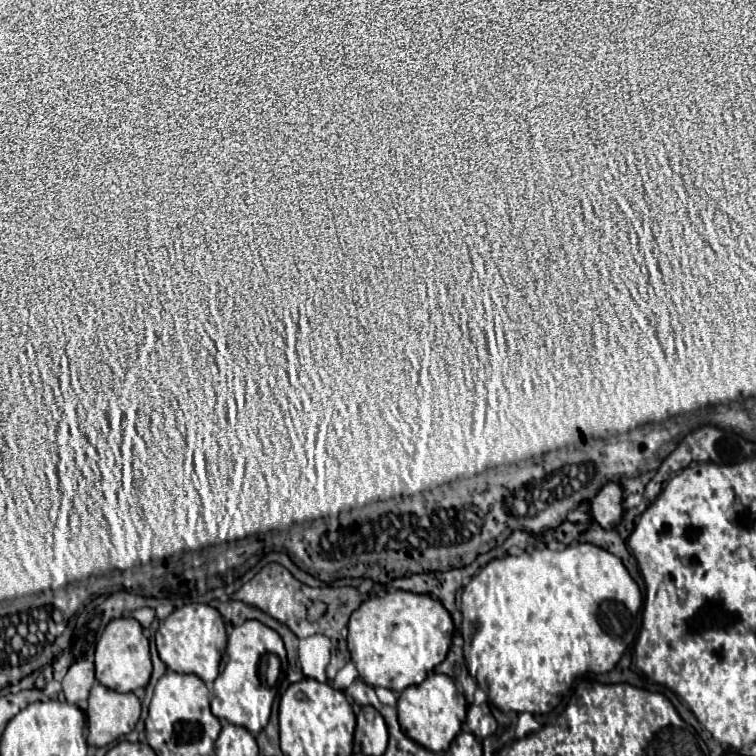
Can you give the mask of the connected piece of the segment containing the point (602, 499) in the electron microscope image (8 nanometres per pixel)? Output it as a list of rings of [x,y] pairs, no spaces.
[[[609,481],[597,497],[591,501],[591,517],[603,527],[603,529],[613,529],[621,523],[623,519],[623,487],[615,481]]]

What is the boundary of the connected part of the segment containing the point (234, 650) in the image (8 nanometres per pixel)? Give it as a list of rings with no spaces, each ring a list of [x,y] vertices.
[[[255,619],[245,621],[228,635],[226,650],[222,657],[225,665],[211,689],[212,713],[233,725],[241,725],[249,729],[253,735],[257,735],[267,725],[271,715],[271,705],[275,699],[273,687],[269,687],[265,679],[269,655],[285,655],[285,645],[281,635],[277,635],[277,631],[273,631],[271,627],[257,623]]]

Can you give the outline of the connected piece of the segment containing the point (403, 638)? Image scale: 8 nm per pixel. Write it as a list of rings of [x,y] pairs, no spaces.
[[[397,589],[369,596],[351,613],[347,629],[351,659],[361,679],[393,691],[419,685],[445,659],[453,637],[451,615],[437,599]]]

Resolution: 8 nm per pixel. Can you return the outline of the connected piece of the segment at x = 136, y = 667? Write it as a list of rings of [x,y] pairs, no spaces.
[[[121,617],[121,619],[113,619],[95,649],[95,677],[101,685],[113,689],[113,691],[121,691],[121,693],[129,693],[135,691],[137,687],[145,687],[149,683],[151,677],[151,657],[149,657],[149,641],[143,635],[143,627],[139,625],[139,621],[131,619],[131,617]]]

